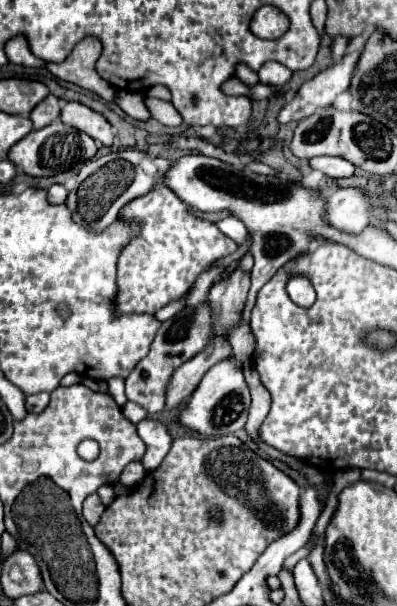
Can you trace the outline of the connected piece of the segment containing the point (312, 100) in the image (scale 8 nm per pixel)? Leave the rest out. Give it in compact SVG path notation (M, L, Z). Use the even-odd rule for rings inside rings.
M360 52L348 54L342 64L334 64L324 72L316 74L312 80L304 82L296 92L294 100L288 106L284 106L282 112L278 114L278 122L280 124L288 124L292 120L298 122L308 118L312 112L320 108L332 106L336 96L350 86L350 78L358 62L358 56Z

